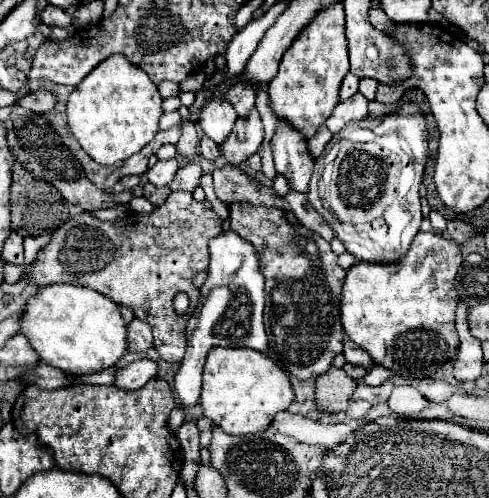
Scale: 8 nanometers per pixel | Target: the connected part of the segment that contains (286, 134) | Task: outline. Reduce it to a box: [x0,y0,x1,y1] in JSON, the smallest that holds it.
[270,120,314,192]

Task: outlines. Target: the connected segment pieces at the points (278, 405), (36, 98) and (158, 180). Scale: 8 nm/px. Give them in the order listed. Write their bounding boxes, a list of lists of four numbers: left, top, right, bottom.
[[200,348,294,436],[18,90,56,112],[148,158,178,186]]

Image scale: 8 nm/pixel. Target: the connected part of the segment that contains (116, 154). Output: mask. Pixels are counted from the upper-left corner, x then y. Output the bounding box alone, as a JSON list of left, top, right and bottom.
[66,54,162,166]

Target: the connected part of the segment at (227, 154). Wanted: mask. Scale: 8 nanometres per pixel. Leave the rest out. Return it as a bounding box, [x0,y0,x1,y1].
[220,108,264,166]

